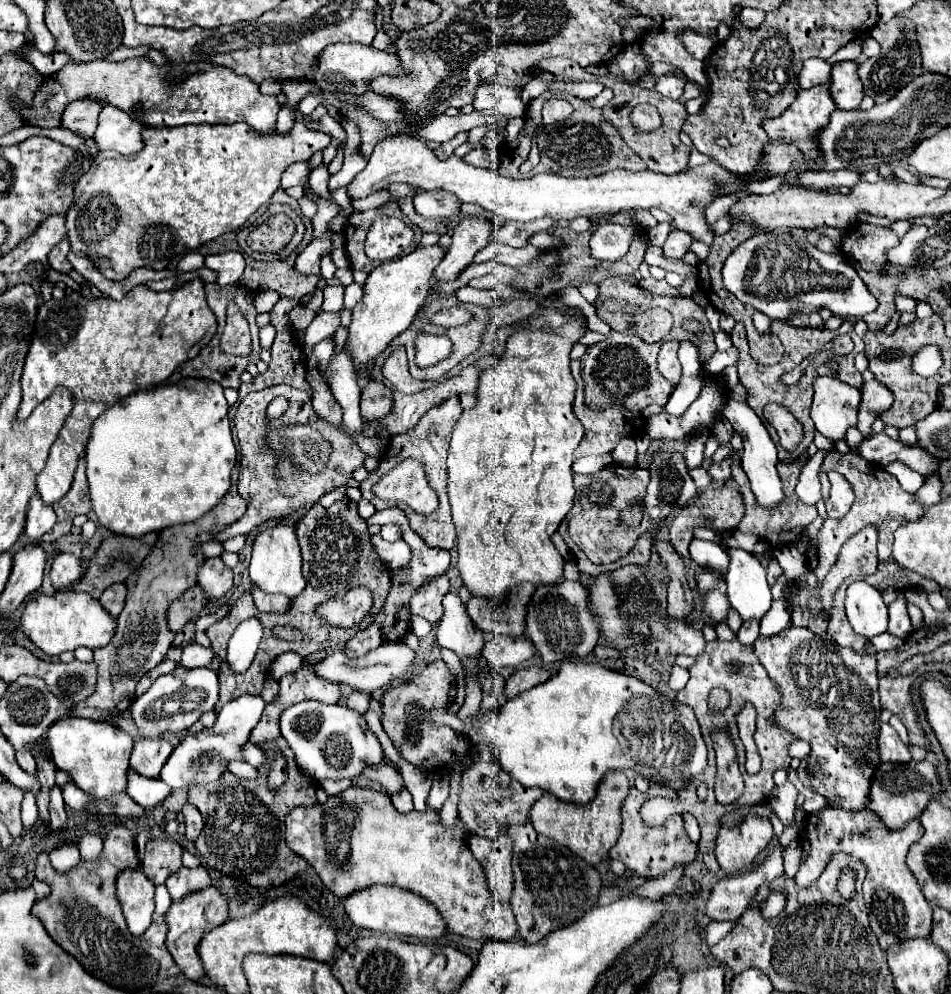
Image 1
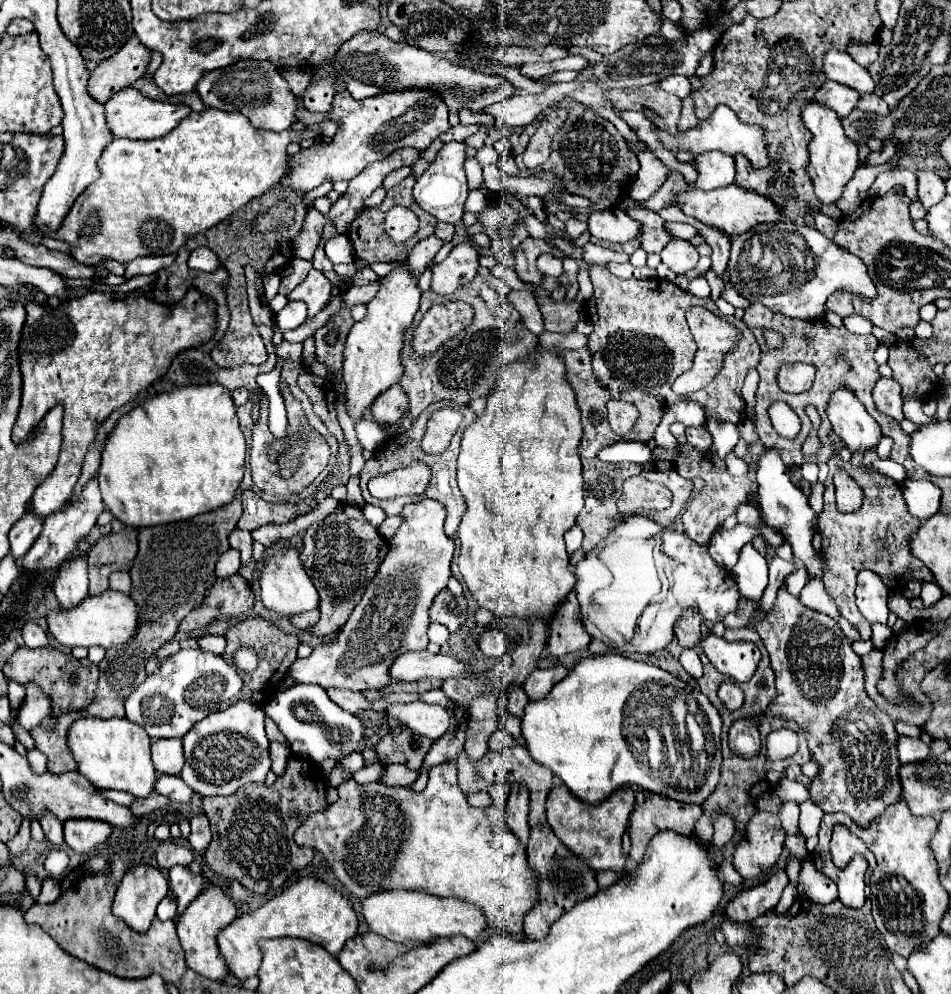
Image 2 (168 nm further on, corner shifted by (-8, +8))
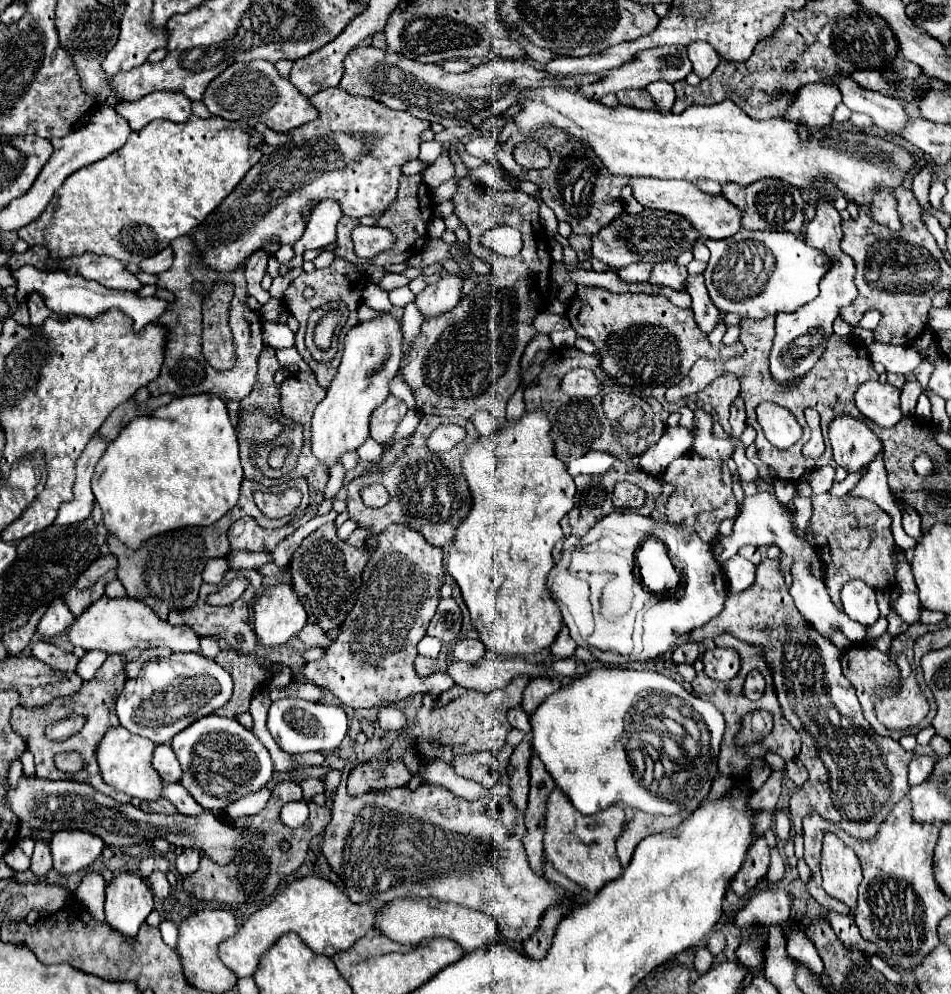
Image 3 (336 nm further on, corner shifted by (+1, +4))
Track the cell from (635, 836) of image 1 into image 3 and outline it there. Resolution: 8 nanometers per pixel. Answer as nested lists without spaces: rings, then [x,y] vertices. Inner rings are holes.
[[[635,812],[633,820],[625,826],[623,834],[617,840],[617,856],[623,868],[629,866],[631,856],[637,848],[637,844],[647,838],[649,834],[657,834],[657,832],[665,832],[669,828],[675,828],[681,824],[681,816],[651,816],[645,812]]]

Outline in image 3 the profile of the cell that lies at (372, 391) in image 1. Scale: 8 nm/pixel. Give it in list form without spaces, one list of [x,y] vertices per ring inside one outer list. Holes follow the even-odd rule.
[[[389,396],[387,402],[381,404],[371,416],[371,438],[381,446],[391,444],[397,424],[403,420],[405,414],[407,414],[405,402],[395,396]]]

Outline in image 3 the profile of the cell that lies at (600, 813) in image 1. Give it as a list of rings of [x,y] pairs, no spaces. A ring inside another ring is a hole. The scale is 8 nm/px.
[[[555,788],[547,800],[547,818],[545,818],[545,854],[547,860],[559,870],[563,876],[573,880],[583,888],[583,892],[595,894],[607,882],[619,878],[623,868],[615,854],[615,840],[623,832],[625,812],[621,806],[611,806],[593,816],[583,816],[569,804],[569,798]]]

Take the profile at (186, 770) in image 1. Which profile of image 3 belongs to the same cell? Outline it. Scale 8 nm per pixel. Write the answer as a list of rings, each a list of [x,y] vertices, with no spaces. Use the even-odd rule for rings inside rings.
[[[217,714],[205,716],[181,730],[171,740],[171,748],[183,766],[181,784],[187,786],[191,796],[205,810],[223,810],[245,794],[267,786],[273,776],[273,762],[267,748],[235,718],[223,718]]]

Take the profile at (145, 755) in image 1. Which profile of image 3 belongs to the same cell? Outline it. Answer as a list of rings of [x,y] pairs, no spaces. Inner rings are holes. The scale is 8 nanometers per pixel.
[[[161,744],[155,748],[153,754],[153,768],[159,772],[159,776],[169,784],[169,782],[179,782],[181,780],[181,764],[175,756],[175,752],[171,750],[169,744]]]

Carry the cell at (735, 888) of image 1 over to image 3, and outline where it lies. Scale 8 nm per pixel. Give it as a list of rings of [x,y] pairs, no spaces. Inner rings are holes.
[[[769,888],[759,894],[755,894],[749,904],[735,912],[735,922],[739,928],[759,924],[759,926],[769,926],[769,924],[783,924],[789,920],[791,912],[791,894],[781,890],[781,888]]]

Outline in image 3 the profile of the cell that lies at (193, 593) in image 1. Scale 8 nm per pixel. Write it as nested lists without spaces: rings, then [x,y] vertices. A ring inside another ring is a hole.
[[[229,569],[224,575],[223,582],[229,583],[239,575],[249,578],[251,584],[249,584],[249,588],[245,590],[245,594],[243,594],[239,600],[235,600],[231,606],[209,606],[209,604],[205,602],[205,598],[209,594],[219,591],[223,583],[219,585],[203,583],[200,587],[199,600],[195,602],[195,606],[193,606],[193,608],[185,608],[185,610],[173,610],[173,612],[169,612],[167,622],[173,624],[173,626],[189,624],[189,626],[197,632],[197,636],[217,636],[217,638],[227,640],[227,644],[231,646],[231,650],[241,652],[241,654],[253,654],[253,652],[255,652],[255,646],[257,646],[257,638],[255,638],[255,632],[253,632],[251,626],[249,626],[249,606],[253,604],[255,596],[259,596],[261,590],[263,590],[263,574],[261,574],[261,572],[255,572],[255,570]],[[237,634],[241,634],[245,640],[243,640],[243,642],[237,642],[237,638],[235,638]]]

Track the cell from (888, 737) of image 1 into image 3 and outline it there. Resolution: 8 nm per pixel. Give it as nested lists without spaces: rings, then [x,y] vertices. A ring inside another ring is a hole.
[[[913,756],[909,762],[909,784],[923,784],[933,774],[933,764],[929,756]]]

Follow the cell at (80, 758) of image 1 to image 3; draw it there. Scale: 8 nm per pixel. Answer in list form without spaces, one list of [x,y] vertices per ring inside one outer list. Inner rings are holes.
[[[117,726],[111,728],[105,738],[101,740],[101,744],[97,746],[97,760],[99,760],[99,768],[101,768],[101,776],[103,780],[113,786],[115,790],[121,790],[133,798],[139,800],[159,800],[161,798],[161,788],[165,786],[159,772],[153,768],[151,764],[151,756],[153,756],[155,744],[143,736],[131,734],[127,728]]]

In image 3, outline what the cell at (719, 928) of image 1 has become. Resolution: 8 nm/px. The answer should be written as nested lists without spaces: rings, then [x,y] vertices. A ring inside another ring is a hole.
[[[699,948],[695,954],[695,970],[699,974],[705,974],[709,968],[713,966],[713,956],[711,952],[707,952],[707,948]]]

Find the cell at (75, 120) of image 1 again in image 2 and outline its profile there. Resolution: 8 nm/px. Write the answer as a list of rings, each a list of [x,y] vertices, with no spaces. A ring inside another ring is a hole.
[[[134,36],[128,40],[128,44],[116,52],[110,60],[100,64],[88,84],[90,96],[104,104],[114,92],[120,92],[128,86],[132,86],[138,78],[144,76],[146,64],[150,58],[150,50]]]

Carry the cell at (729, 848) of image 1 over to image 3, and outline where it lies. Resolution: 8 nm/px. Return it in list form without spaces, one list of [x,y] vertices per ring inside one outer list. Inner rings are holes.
[[[763,836],[755,838],[753,846],[749,848],[747,860],[743,862],[741,870],[737,872],[737,876],[731,880],[731,888],[737,896],[747,894],[757,882],[761,882],[765,878],[769,870],[769,846],[765,842]]]

